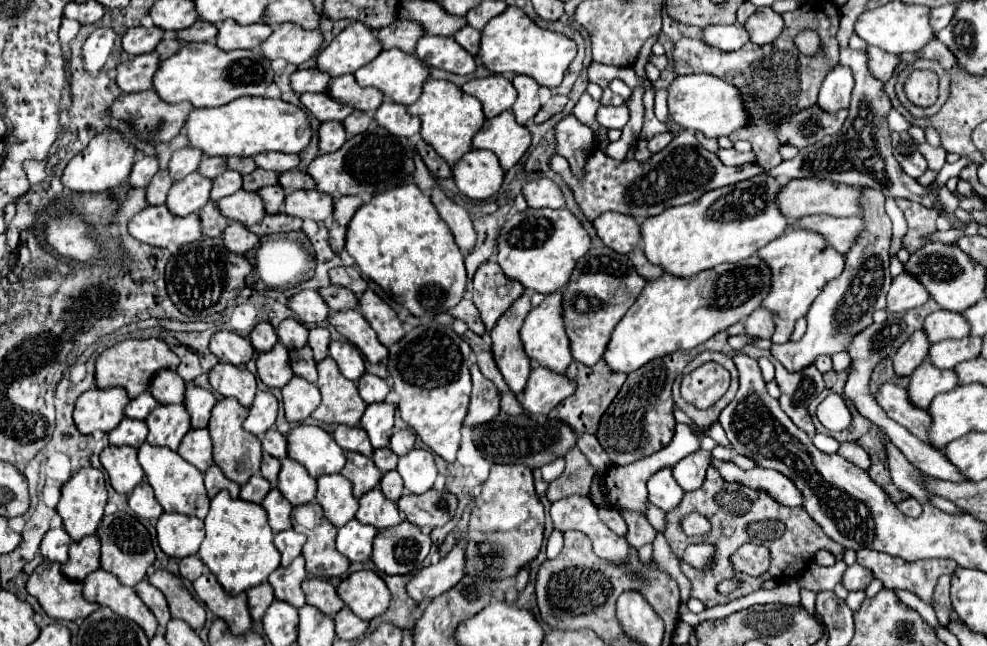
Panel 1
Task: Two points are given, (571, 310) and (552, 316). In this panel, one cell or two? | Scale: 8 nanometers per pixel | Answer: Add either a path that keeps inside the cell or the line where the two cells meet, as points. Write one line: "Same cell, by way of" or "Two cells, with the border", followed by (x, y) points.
Two cells, with the border (560, 292), (563, 300), (562, 318), (565, 326), (565, 331), (567, 334), (567, 339), (570, 340), (570, 350), (573, 361)

